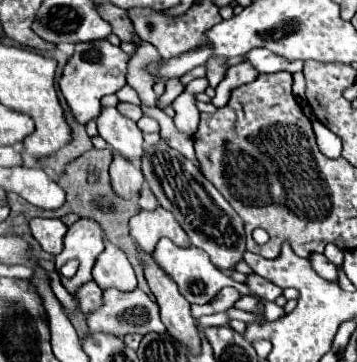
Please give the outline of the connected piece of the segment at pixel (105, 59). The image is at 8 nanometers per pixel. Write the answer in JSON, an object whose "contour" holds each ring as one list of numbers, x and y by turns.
{"contour":[[109,40,75,44,75,54,63,68,59,88,81,124,87,124,87,120,99,116,101,112,99,100,105,94,115,94,119,88,127,84,127,64,129,56,119,46,113,46]]}

